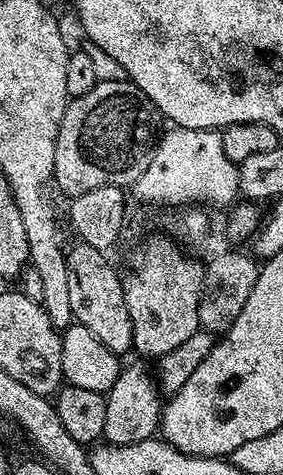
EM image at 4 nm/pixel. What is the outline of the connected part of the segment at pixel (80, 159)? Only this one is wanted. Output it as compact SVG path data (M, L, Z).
M130 80L122 82L96 82L93 88L76 93L68 101L65 116L61 116L61 128L57 132L55 149L55 173L53 182L67 193L67 196L93 192L93 188L106 186L134 187L136 180L148 168L153 147L157 142L155 134L157 111L151 102Z

